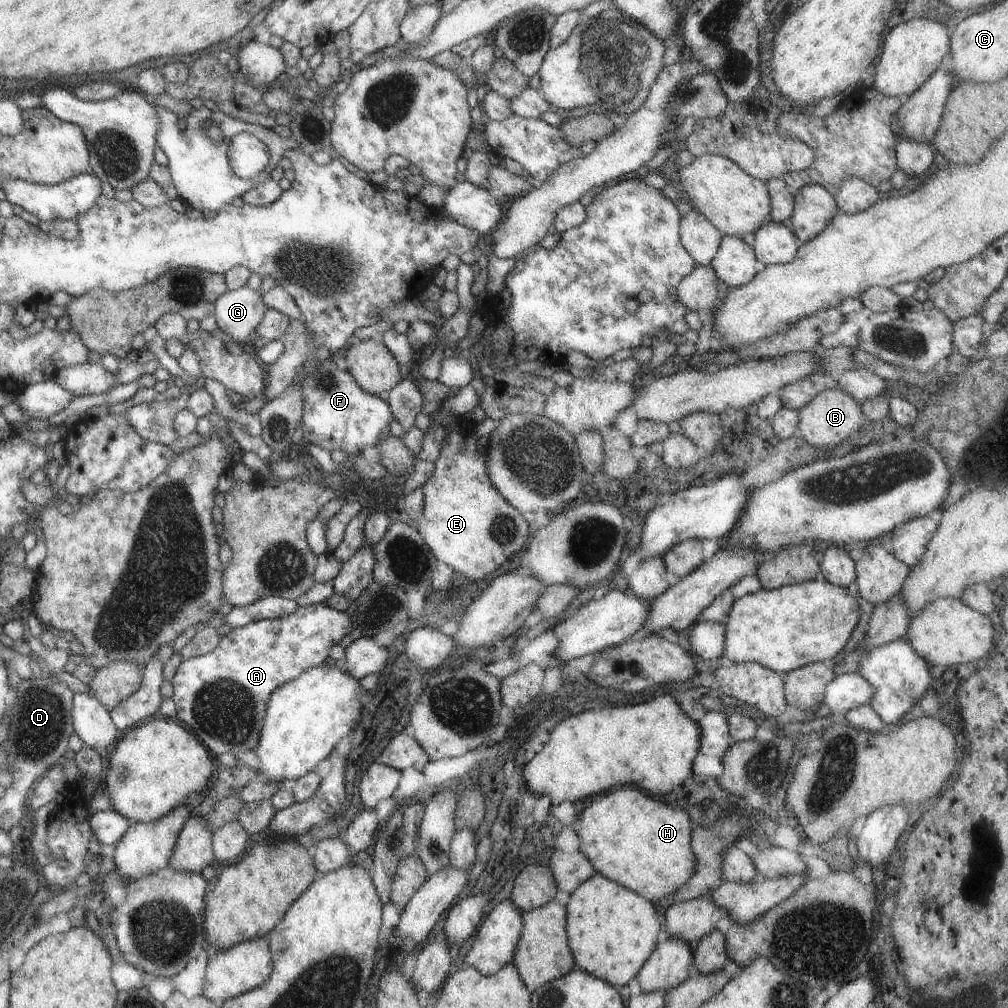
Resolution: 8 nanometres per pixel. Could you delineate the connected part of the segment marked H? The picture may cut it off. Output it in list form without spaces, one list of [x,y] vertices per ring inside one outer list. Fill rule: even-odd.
[[[633,786],[591,796],[587,808],[579,813],[578,851],[600,875],[636,892],[651,904],[665,905],[672,894],[685,884],[695,870],[695,858],[690,849],[690,830],[687,813],[680,808],[661,803],[659,798],[643,794]]]

